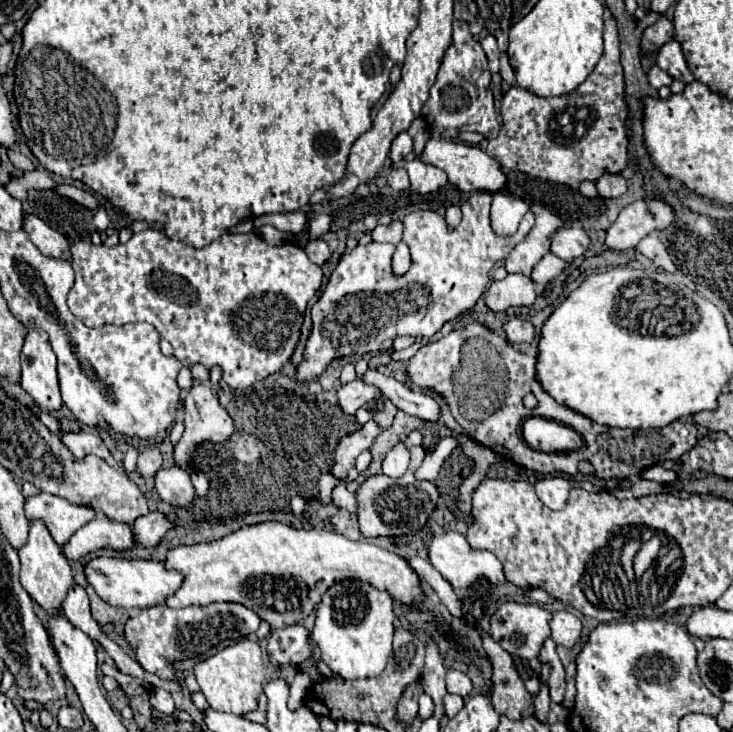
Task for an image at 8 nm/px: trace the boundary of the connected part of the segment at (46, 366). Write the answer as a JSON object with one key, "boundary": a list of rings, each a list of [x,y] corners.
{"boundary":[[[29,329],[21,351],[21,367],[23,367],[21,387],[33,397],[33,401],[45,411],[59,411],[63,407],[63,401],[61,401],[59,381],[57,381],[57,359],[47,341],[47,335],[41,329]]]}

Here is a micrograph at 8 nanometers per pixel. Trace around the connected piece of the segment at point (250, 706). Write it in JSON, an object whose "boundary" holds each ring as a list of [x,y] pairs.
{"boundary":[[[239,639],[233,645],[219,651],[217,655],[209,657],[207,661],[197,663],[195,677],[211,709],[235,713],[235,715],[245,715],[249,711],[255,711],[259,695],[263,693],[263,683],[265,683],[265,665],[263,665],[261,645],[251,639]]]}

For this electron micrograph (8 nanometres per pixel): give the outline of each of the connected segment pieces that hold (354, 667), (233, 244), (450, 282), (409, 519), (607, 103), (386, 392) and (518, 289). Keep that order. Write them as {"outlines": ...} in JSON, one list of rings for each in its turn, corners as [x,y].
{"outlines":[[[[339,581],[323,595],[317,607],[317,619],[311,639],[321,649],[321,659],[333,673],[343,679],[365,679],[383,673],[391,657],[393,639],[393,599],[387,591],[379,591],[363,581]]],[[[147,229],[141,233],[133,233],[133,237],[123,243],[123,245],[115,245],[115,247],[105,247],[105,245],[93,245],[87,241],[77,241],[71,243],[71,263],[75,269],[75,285],[69,291],[69,309],[87,325],[87,327],[101,327],[105,323],[111,325],[125,325],[125,323],[135,323],[135,321],[147,321],[153,327],[157,327],[157,331],[161,333],[163,339],[167,339],[173,349],[175,349],[175,357],[185,365],[185,367],[193,367],[197,363],[205,365],[207,369],[211,367],[221,367],[223,373],[223,381],[231,387],[231,389],[247,389],[251,387],[255,381],[263,381],[265,377],[273,375],[275,371],[279,371],[289,357],[295,351],[295,345],[299,341],[299,329],[303,323],[303,311],[307,307],[307,301],[319,291],[321,287],[321,267],[311,263],[309,257],[305,255],[305,251],[295,245],[295,243],[285,243],[285,245],[267,245],[257,233],[225,233],[221,239],[213,241],[211,245],[203,247],[203,249],[195,249],[187,243],[181,243],[179,239],[167,239],[165,235],[161,235],[159,231]]],[[[479,191],[473,193],[463,205],[463,219],[461,223],[449,231],[445,219],[437,211],[415,211],[411,213],[411,223],[405,225],[405,243],[411,251],[411,267],[403,277],[393,277],[391,257],[395,253],[395,245],[389,243],[369,243],[369,245],[357,245],[347,259],[341,259],[335,267],[335,271],[329,277],[327,287],[319,296],[319,301],[311,309],[311,335],[305,343],[303,361],[295,369],[295,379],[299,383],[307,383],[311,379],[319,379],[321,373],[327,369],[327,365],[333,359],[339,357],[363,357],[365,353],[381,353],[389,351],[393,347],[393,339],[399,335],[413,335],[413,337],[429,337],[427,329],[431,329],[431,337],[443,327],[443,323],[453,321],[461,317],[463,313],[471,311],[475,303],[481,299],[481,295],[487,289],[487,277],[491,267],[505,259],[511,249],[525,239],[525,235],[533,227],[533,213],[525,213],[525,217],[519,223],[519,231],[511,237],[499,237],[491,231],[489,225],[489,203],[491,193]]],[[[413,461],[409,471],[403,477],[395,479],[395,481],[381,473],[381,475],[367,477],[359,485],[359,489],[357,489],[357,527],[359,527],[363,537],[403,537],[403,535],[419,533],[425,527],[425,523],[429,521],[431,513],[437,509],[439,491],[435,487],[435,483],[431,483],[431,481],[417,481],[413,477],[413,471],[415,471],[417,463],[421,463],[421,461]]],[[[615,19],[605,21],[603,43],[605,51],[587,81],[563,97],[543,99],[521,87],[511,87],[501,99],[503,127],[499,135],[487,143],[487,155],[495,157],[507,169],[523,171],[573,189],[577,189],[585,179],[595,181],[605,171],[621,173],[627,165],[631,165],[625,135],[625,83],[619,63]]],[[[367,371],[363,381],[379,387],[385,399],[393,401],[397,409],[403,409],[409,415],[415,415],[423,421],[439,421],[441,417],[441,407],[431,395],[411,391],[409,387],[405,387],[389,375],[383,375],[379,371]]],[[[507,275],[503,281],[493,281],[483,295],[485,305],[495,313],[503,313],[507,307],[531,307],[535,297],[535,285],[527,275]]]]}

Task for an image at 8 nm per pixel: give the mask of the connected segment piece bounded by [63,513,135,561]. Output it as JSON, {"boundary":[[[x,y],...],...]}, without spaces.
{"boundary":[[[99,513],[95,519],[91,519],[87,525],[83,525],[79,531],[73,533],[67,545],[63,545],[63,555],[75,561],[99,549],[125,551],[131,547],[135,547],[131,527],[125,523],[111,521]]]}

